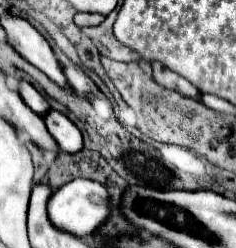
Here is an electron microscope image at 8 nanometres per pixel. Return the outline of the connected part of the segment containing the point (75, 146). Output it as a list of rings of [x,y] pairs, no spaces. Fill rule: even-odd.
[[[49,111],[45,115],[45,125],[53,135],[53,139],[57,141],[57,145],[61,147],[61,151],[79,153],[83,149],[83,135],[79,127],[73,121],[69,121],[63,113]]]

